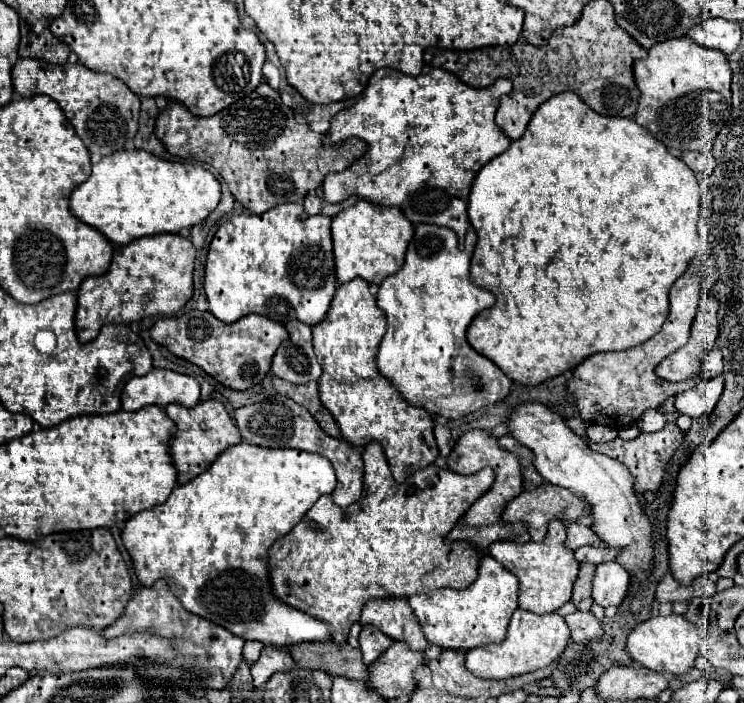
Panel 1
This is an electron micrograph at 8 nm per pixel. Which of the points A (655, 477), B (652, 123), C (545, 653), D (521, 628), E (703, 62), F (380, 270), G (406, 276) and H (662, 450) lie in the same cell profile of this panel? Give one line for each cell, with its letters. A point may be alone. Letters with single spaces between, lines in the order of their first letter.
A H
B E
C D
F
G

